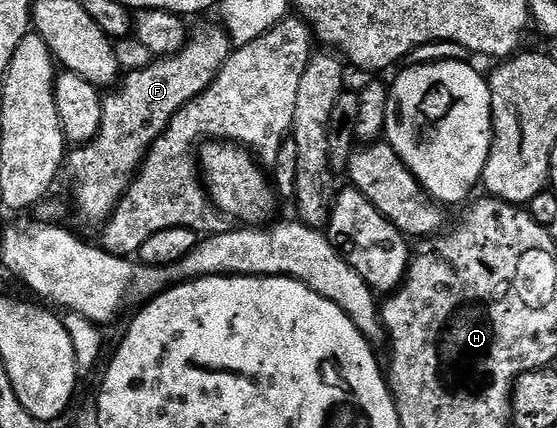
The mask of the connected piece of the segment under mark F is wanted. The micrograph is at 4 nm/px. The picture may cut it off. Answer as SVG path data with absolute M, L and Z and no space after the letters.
M223 24L200 25L193 28L188 34L188 42L176 53L170 53L167 57L153 59L142 71L124 73L122 80L111 91L105 92L102 97L102 125L98 127L98 135L94 135L92 141L73 148L66 157L66 177L72 180L72 201L76 204L76 213L88 225L103 226L104 222L112 216L116 205L120 202L128 184L136 176L137 169L144 161L144 156L152 149L152 145L166 131L170 119L190 103L218 75L218 71L226 63L226 59L233 51L232 40L228 38L228 32Z

